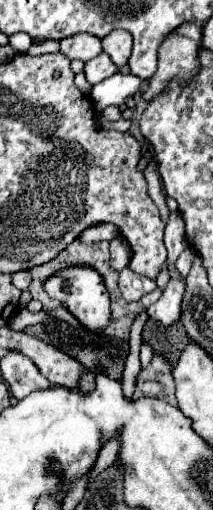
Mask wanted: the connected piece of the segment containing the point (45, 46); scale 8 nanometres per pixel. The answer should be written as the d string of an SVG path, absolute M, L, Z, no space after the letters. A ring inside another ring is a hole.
M36 40L36 42L30 46L30 50L28 50L30 56L50 54L50 52L58 52L58 42L54 42L54 40Z

